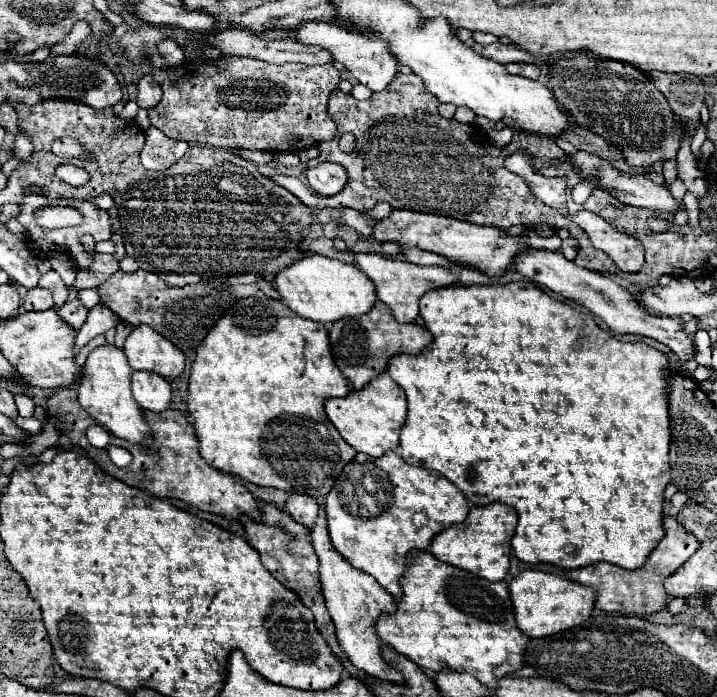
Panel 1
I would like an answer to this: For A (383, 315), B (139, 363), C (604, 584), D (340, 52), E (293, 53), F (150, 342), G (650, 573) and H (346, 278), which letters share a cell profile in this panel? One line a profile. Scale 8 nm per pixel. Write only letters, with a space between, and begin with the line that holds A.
A
B F
C G
D
E
H

